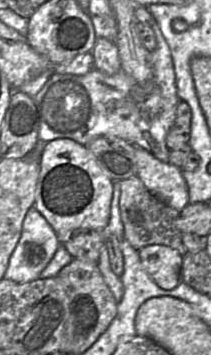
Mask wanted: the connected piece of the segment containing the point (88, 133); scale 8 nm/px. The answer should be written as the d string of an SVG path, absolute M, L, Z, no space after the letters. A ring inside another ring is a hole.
M157 23L154 24L156 47L150 52L153 76L146 85L139 85L123 70L107 75L92 68L84 75L46 70L22 84L18 90L34 99L39 117L38 139L49 142L71 139L82 145L102 136L116 136L152 153L169 163L166 136L175 121L179 98L170 48Z

